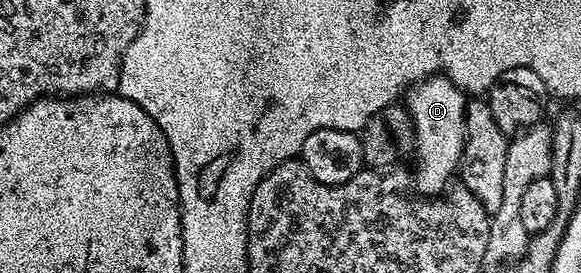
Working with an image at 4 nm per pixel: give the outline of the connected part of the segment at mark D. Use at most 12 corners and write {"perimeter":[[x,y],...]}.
{"perimeter":[[434,74],[406,91],[416,190],[449,189],[464,151],[465,91]]}

